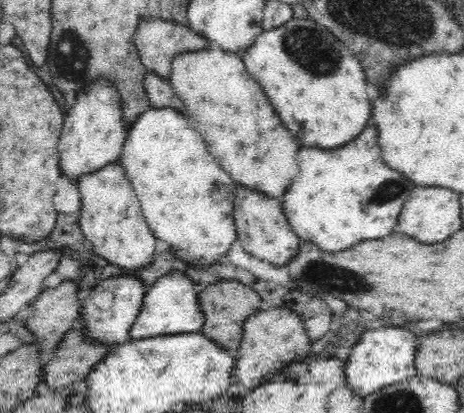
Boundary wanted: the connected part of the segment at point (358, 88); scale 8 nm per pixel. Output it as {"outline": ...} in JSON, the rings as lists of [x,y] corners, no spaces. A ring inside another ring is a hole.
{"outline":[[[293,18],[288,20],[285,24],[279,25],[277,28],[271,29],[270,31],[263,31],[259,36],[256,36],[253,44],[250,44],[245,49],[243,62],[247,64],[247,70],[257,78],[257,82],[259,82],[259,84],[263,86],[263,90],[267,92],[267,96],[269,96],[269,100],[271,100],[275,112],[279,114],[279,118],[281,118],[281,122],[285,124],[285,128],[289,130],[289,134],[291,134],[299,144],[303,144],[303,146],[323,146],[323,148],[327,148],[327,146],[341,146],[341,144],[353,140],[362,131],[362,128],[365,128],[365,125],[371,124],[372,89],[369,82],[366,80],[366,74],[360,60],[350,48],[345,48],[345,44],[343,44],[341,40],[337,40],[325,26],[316,23],[311,20],[311,18]]]}

